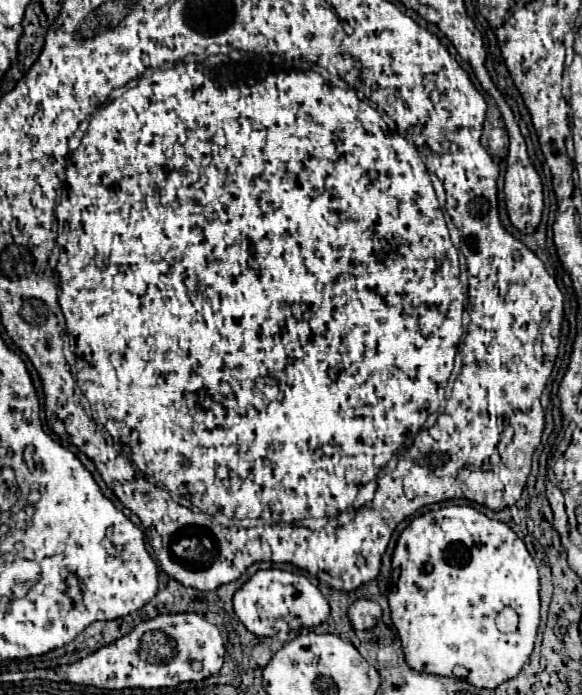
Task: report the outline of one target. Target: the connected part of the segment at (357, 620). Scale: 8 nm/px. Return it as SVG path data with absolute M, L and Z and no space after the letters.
M359 599L349 607L349 621L353 629L371 629L381 619L381 607L377 601Z

